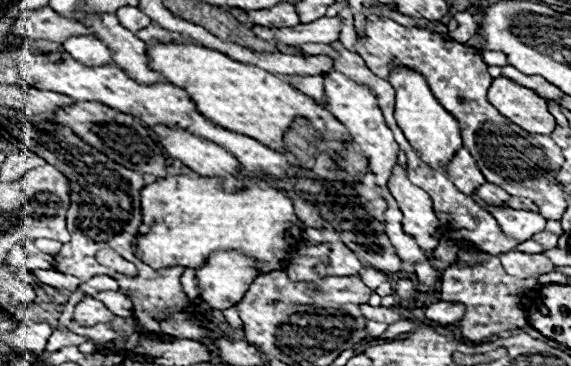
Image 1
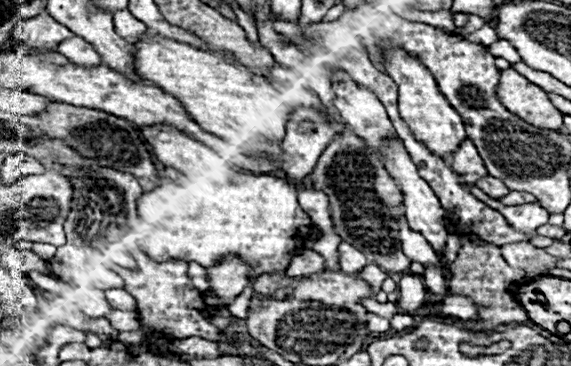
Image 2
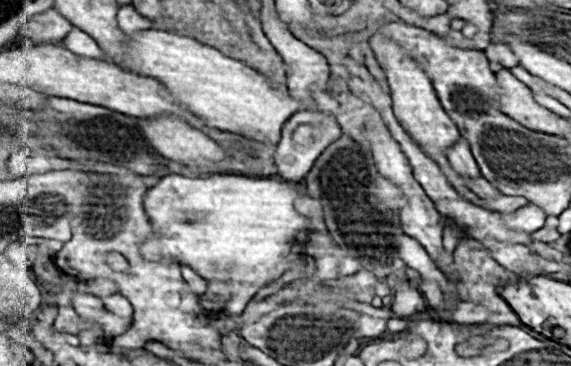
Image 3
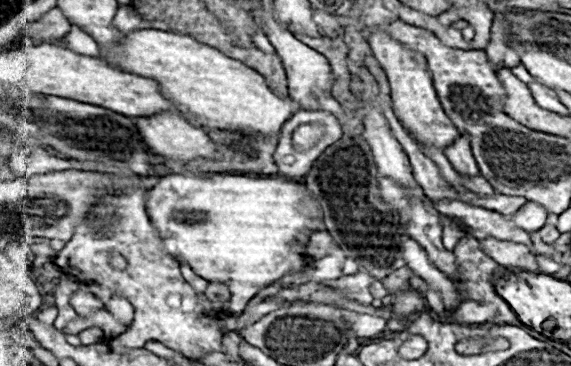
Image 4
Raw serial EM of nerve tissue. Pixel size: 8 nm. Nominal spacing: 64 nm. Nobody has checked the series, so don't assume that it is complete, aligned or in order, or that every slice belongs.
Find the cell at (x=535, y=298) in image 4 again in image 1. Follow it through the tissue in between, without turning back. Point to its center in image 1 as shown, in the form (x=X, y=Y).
(x=544, y=309)

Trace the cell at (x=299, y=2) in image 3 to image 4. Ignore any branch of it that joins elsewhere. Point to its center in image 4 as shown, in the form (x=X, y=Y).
(x=291, y=9)

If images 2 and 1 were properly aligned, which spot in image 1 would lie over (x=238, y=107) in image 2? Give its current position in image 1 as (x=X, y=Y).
(x=242, y=101)

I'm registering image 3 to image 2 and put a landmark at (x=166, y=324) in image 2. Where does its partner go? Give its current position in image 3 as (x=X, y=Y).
(x=161, y=328)

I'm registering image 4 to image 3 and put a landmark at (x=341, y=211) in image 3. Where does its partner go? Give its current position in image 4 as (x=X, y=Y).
(x=341, y=211)

